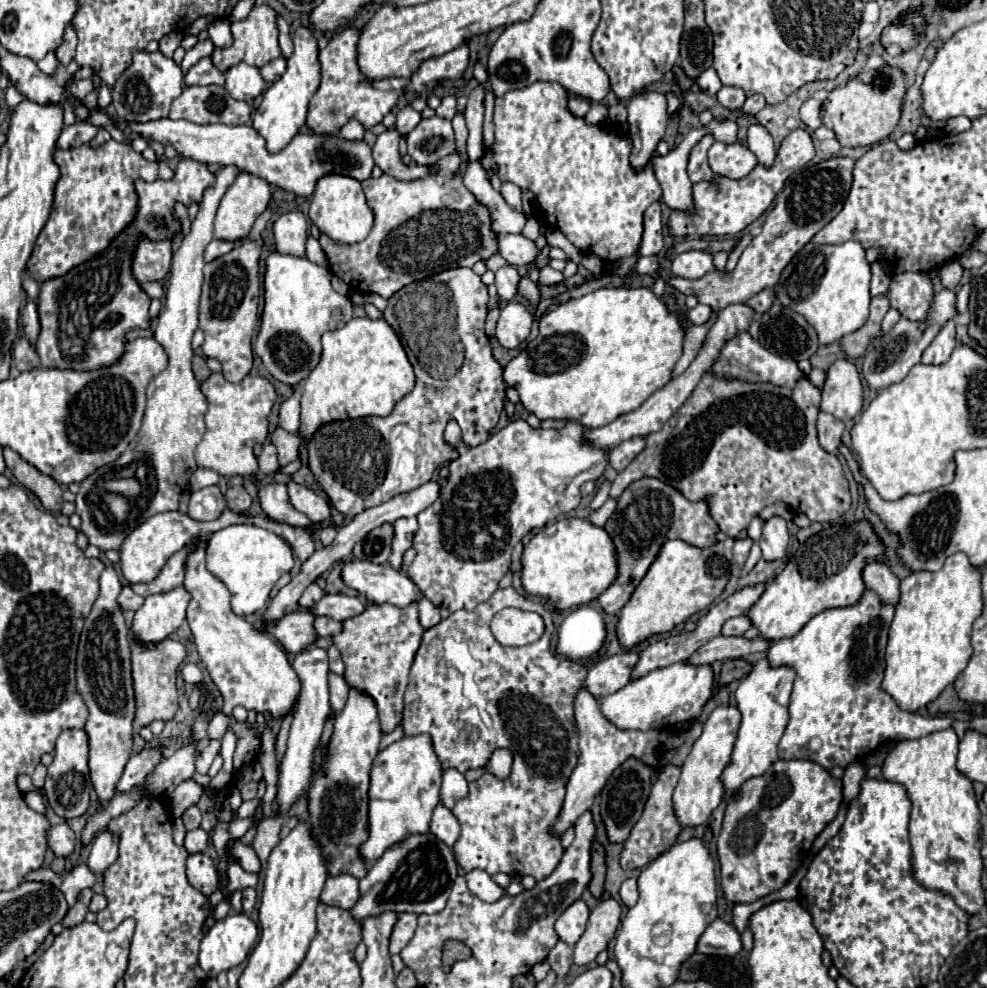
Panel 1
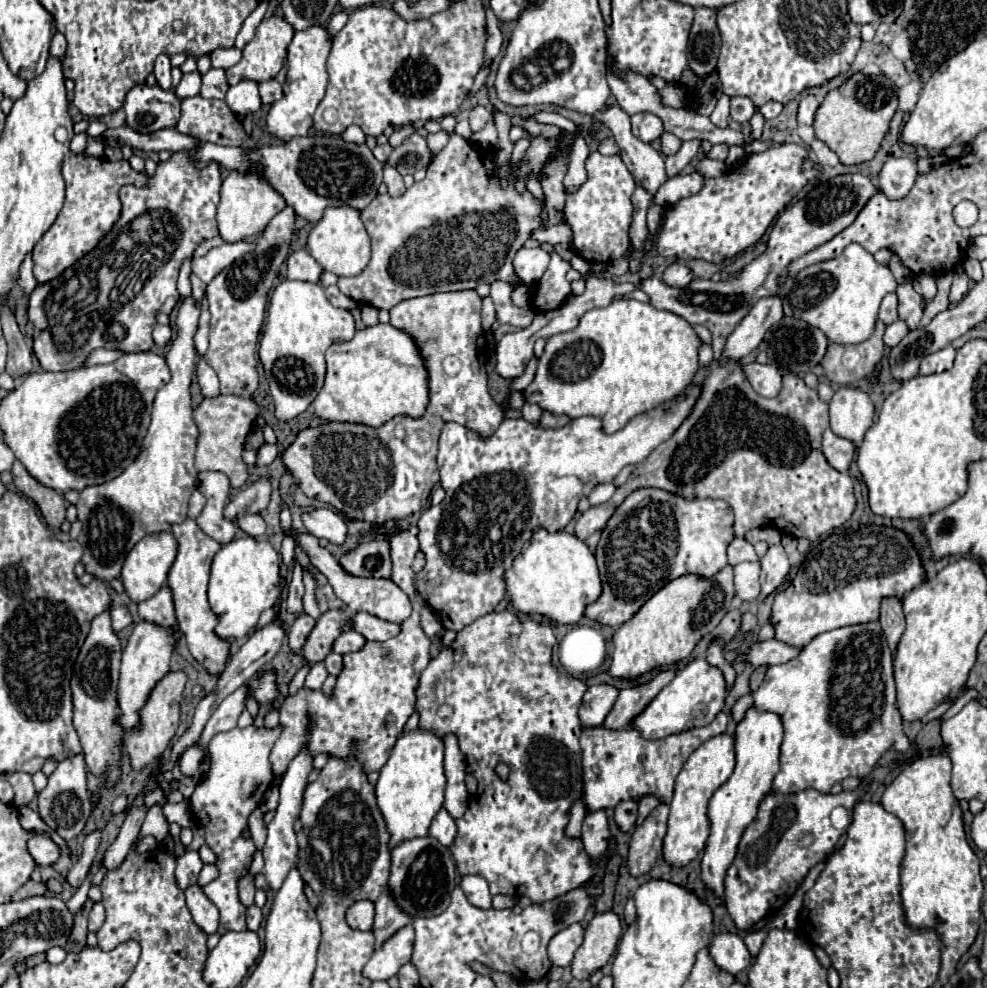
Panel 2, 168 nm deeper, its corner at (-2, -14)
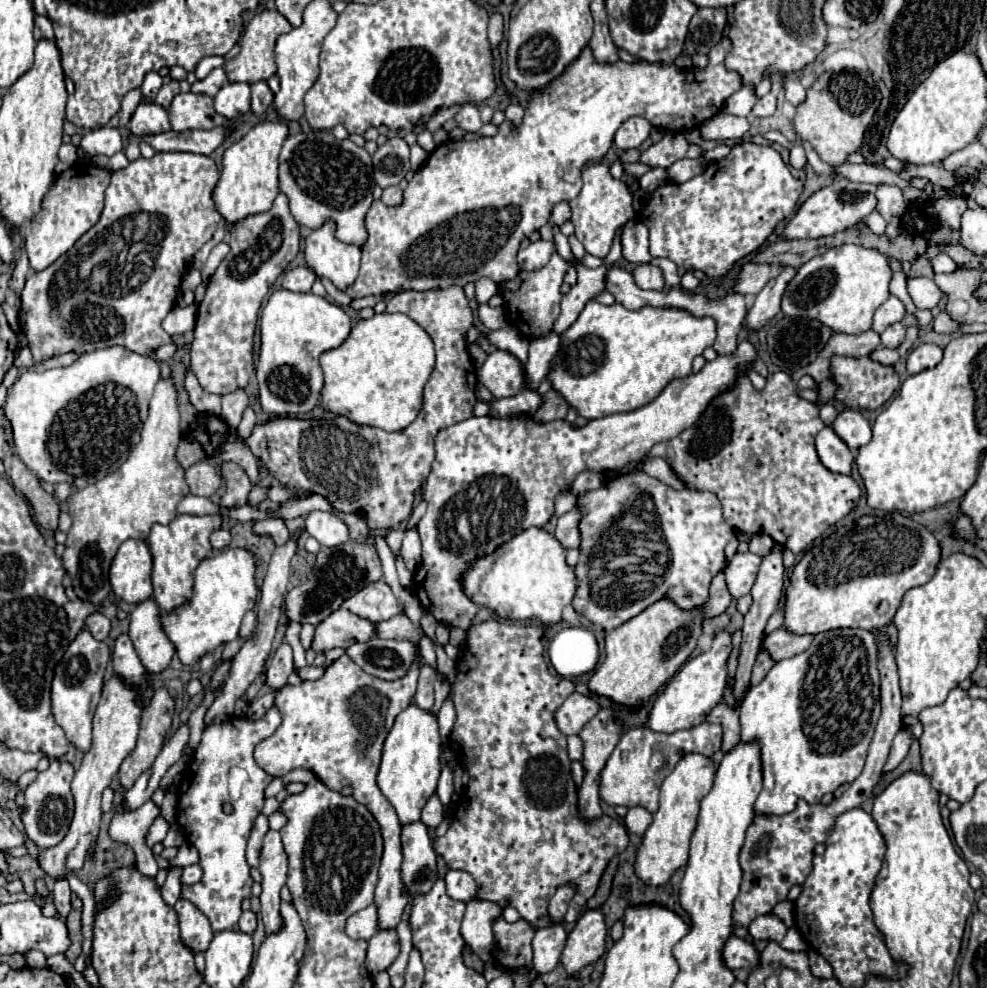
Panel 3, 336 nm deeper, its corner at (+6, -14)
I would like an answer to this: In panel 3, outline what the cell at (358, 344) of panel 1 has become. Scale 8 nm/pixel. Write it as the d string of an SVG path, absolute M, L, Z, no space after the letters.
M374 314L370 320L360 320L338 348L326 350L320 356L320 366L324 372L320 406L324 410L336 416L346 416L354 424L402 430L416 420L422 408L422 390L434 368L434 344L426 330L406 314Z

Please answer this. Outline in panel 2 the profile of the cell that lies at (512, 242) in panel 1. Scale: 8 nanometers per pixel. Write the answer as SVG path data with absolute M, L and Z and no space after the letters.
M520 248L514 258L514 270L526 286L534 286L546 272L548 262L550 254L544 248Z

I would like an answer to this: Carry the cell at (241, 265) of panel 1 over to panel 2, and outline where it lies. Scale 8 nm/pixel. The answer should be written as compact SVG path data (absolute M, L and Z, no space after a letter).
M286 206L278 212L262 234L256 240L256 248L236 260L232 266L224 268L208 284L208 302L210 302L210 346L204 354L204 360L214 368L220 378L220 392L250 398L258 388L258 360L256 346L264 322L268 292L278 278L280 266L290 254L290 244L296 240L296 214L292 206Z

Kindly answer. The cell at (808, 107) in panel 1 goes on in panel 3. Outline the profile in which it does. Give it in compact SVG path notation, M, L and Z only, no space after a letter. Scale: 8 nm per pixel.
M784 78L784 90L786 90L786 100L792 106L798 106L802 104L802 100L806 100L806 90L796 78Z

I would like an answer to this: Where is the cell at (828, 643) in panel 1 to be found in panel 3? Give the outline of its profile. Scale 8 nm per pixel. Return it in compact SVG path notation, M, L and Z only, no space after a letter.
M828 630L816 634L806 652L776 662L766 678L748 690L742 702L740 724L742 740L756 738L762 746L764 788L754 806L758 814L788 814L796 808L798 798L816 804L826 792L834 792L838 786L850 784L860 776L880 716L880 676L876 658L876 636L872 630Z

